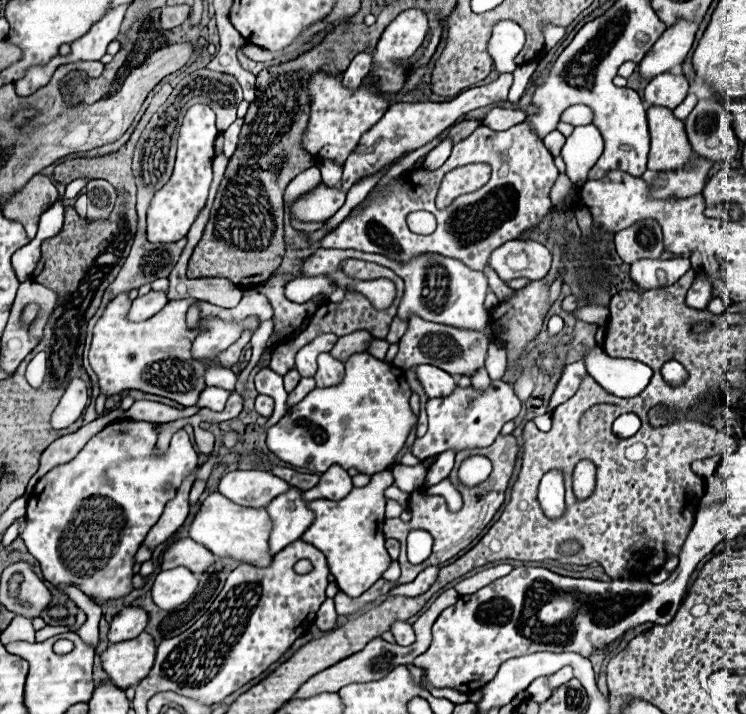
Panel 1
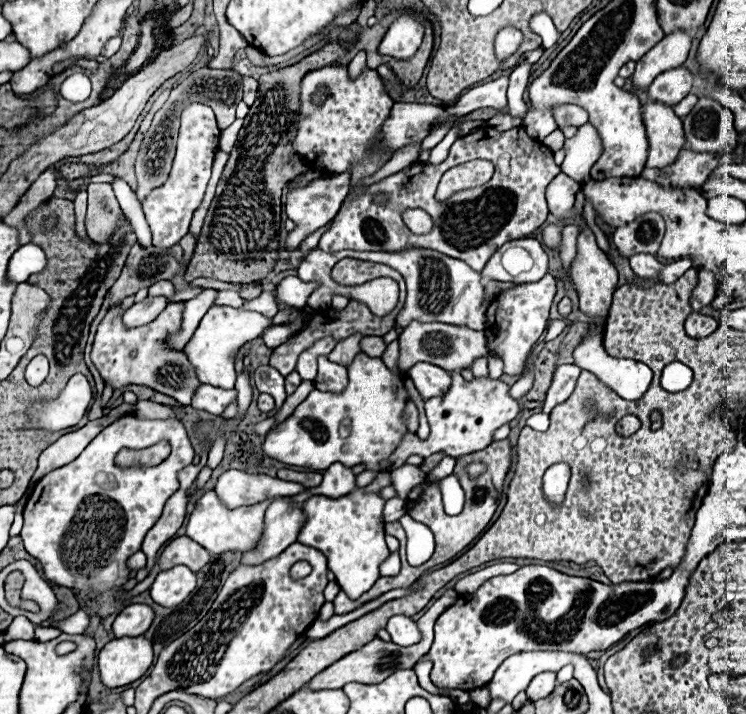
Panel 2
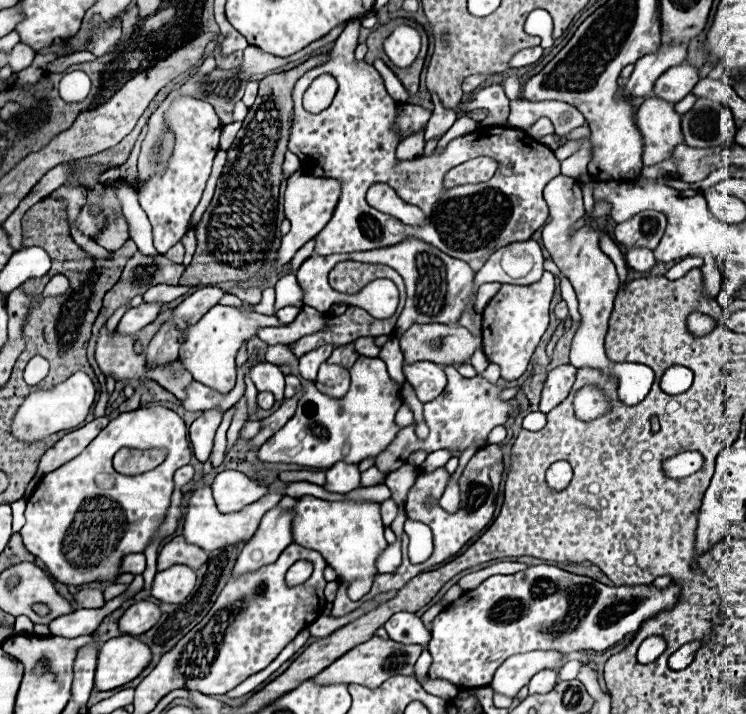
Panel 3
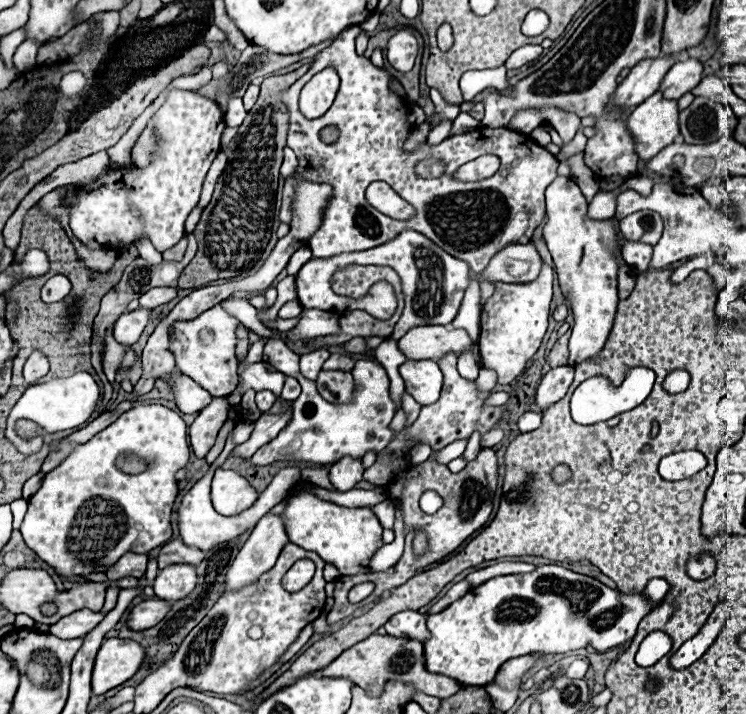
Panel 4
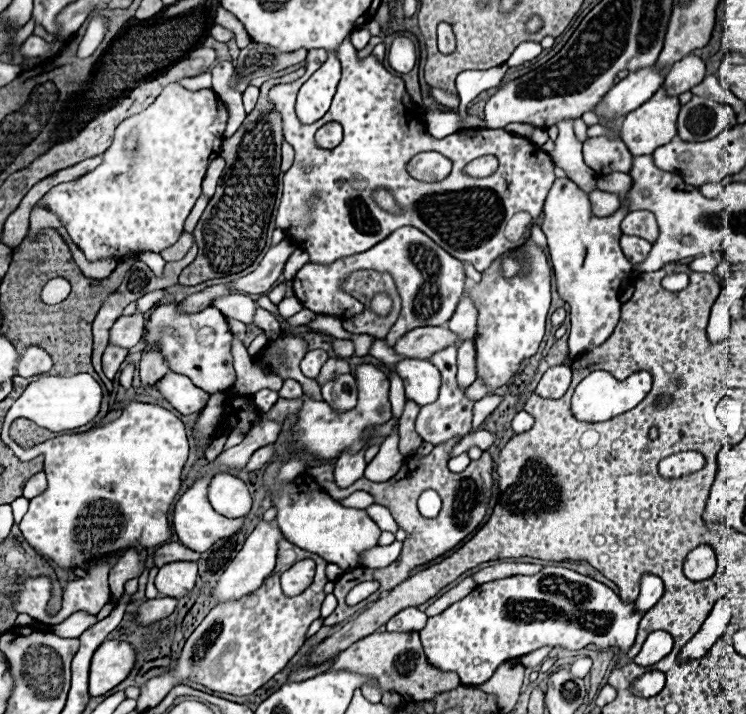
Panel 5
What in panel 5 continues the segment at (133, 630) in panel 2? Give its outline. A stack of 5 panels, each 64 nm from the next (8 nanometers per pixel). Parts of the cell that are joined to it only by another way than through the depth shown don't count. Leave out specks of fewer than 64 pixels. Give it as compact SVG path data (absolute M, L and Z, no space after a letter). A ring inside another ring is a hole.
M156 598L156 600L146 600L138 612L136 612L136 622L142 626L150 626L166 616L170 616L176 610L178 600L176 598Z

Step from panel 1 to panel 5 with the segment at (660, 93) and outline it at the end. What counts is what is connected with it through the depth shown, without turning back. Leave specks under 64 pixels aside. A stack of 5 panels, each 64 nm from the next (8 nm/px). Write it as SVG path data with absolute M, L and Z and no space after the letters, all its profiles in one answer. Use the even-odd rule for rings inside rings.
M688 54L670 68L664 86L668 88L668 94L680 96L680 92L692 90L696 84L700 84L704 76L704 62L698 56Z

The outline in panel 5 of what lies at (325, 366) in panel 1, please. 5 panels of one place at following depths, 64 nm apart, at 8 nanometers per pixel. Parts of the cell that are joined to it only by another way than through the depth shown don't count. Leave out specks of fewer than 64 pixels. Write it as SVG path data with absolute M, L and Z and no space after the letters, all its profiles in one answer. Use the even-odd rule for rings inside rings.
M350 374L338 376L336 380L322 386L322 396L336 412L348 412L356 406L356 380Z

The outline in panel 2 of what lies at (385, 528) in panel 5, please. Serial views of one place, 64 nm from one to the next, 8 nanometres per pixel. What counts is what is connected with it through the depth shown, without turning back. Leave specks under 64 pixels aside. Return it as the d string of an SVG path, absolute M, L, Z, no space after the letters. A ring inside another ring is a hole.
M396 498L386 500L386 504L384 504L384 522L396 522L404 514L406 514L406 502L404 500L396 500Z

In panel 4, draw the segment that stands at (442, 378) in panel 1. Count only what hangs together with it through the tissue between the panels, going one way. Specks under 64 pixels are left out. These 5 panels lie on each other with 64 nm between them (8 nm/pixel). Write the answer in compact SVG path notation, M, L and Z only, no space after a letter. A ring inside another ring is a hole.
M406 360L400 366L406 392L422 406L434 404L442 390L442 372L434 360Z

